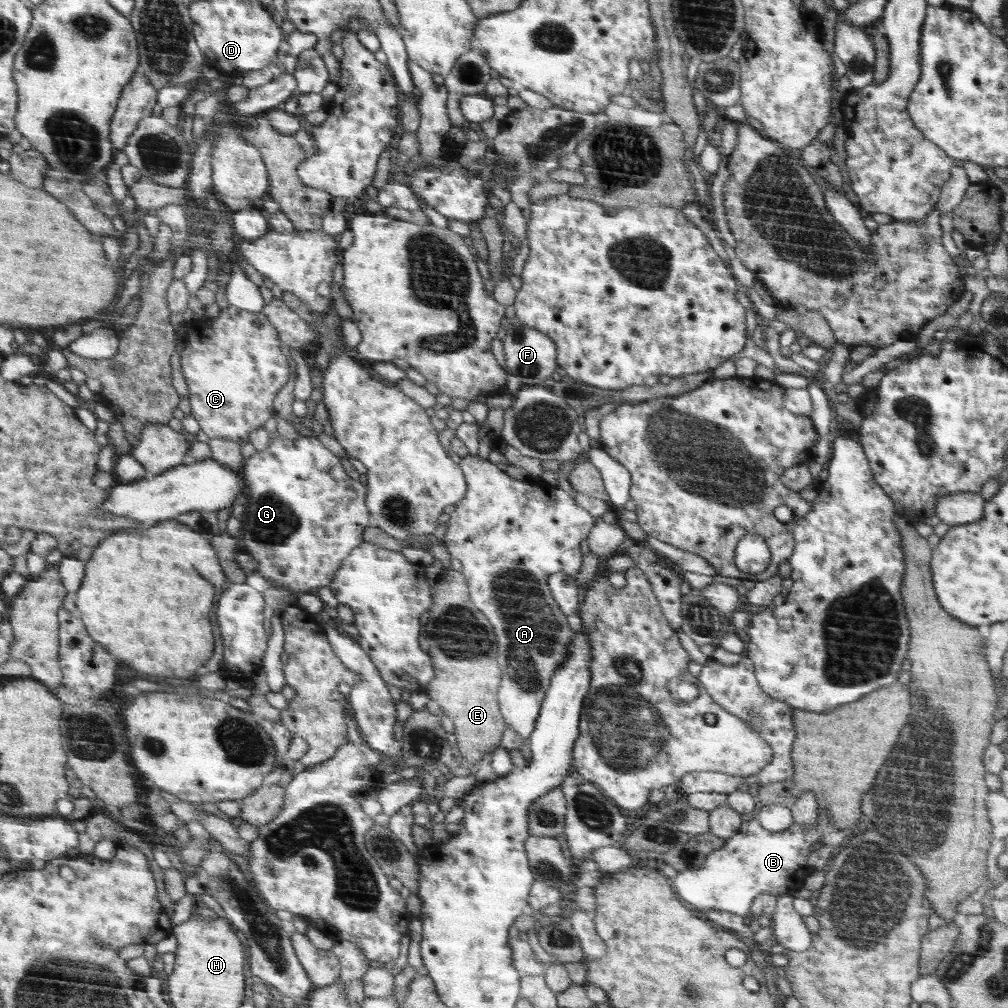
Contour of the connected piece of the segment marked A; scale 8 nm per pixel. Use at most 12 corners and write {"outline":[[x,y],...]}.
{"outline":[[462,457],[444,544],[496,624],[499,709],[528,740],[575,633],[547,580],[594,518]]}

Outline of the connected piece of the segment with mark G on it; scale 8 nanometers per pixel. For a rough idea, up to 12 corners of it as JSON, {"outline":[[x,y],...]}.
{"outline":[[324,440],[245,460],[241,550],[280,589],[328,586],[373,527]]}

